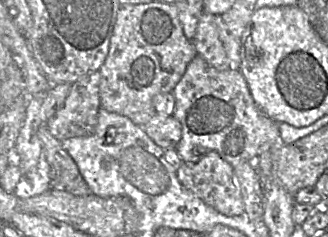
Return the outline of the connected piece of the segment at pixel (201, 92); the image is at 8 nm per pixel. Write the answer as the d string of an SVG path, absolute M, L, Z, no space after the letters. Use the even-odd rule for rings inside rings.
M196 56L172 93L175 97L173 116L182 126L182 138L175 150L184 163L196 163L211 151L218 153L230 165L243 161L254 162L257 157L281 144L279 124L257 106L240 70L218 70Z

